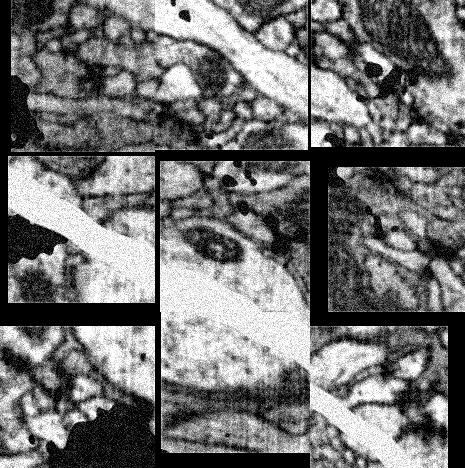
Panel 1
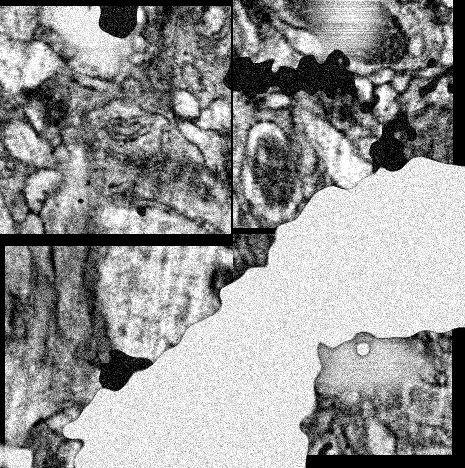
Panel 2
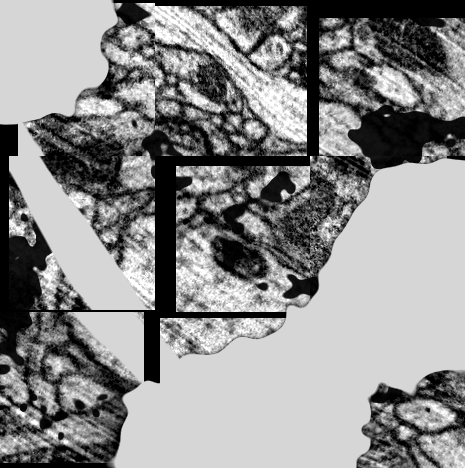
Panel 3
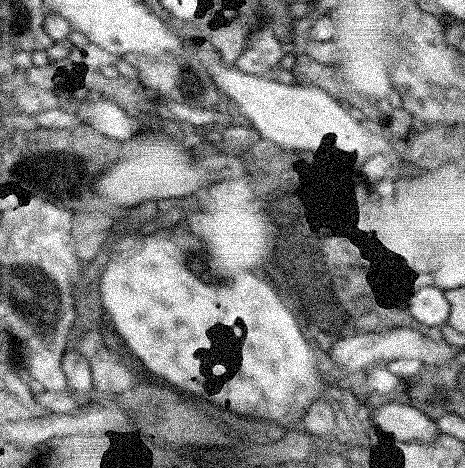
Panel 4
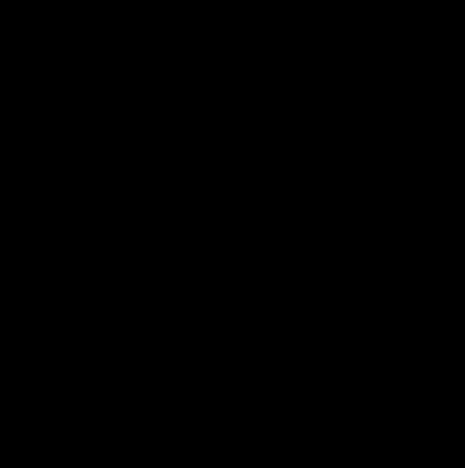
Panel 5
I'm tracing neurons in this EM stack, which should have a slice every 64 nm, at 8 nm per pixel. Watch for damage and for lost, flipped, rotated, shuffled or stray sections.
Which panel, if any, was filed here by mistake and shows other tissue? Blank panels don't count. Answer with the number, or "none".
none

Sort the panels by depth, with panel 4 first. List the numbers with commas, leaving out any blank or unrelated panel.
4, 3, 1, 2

